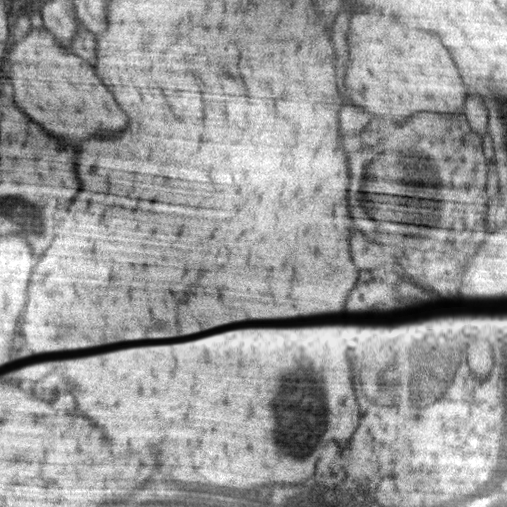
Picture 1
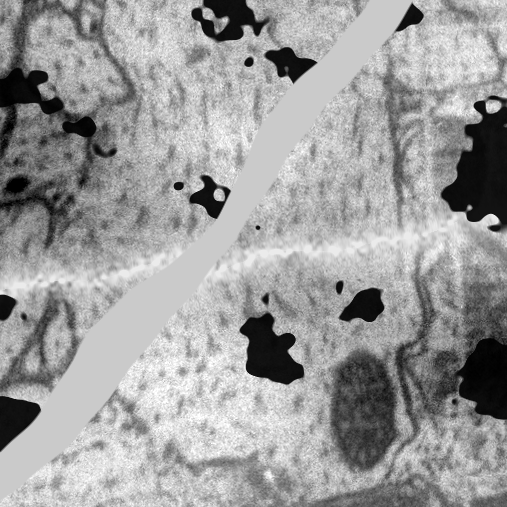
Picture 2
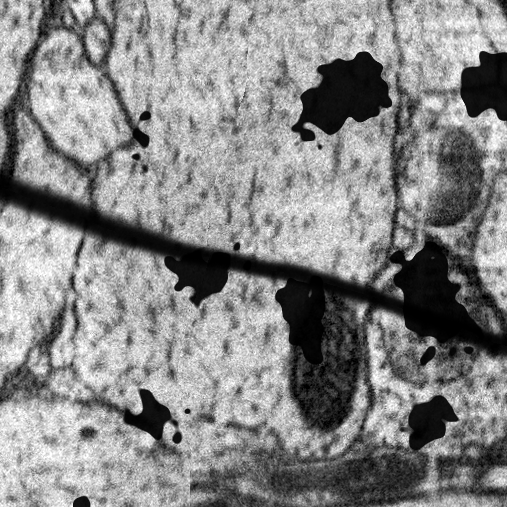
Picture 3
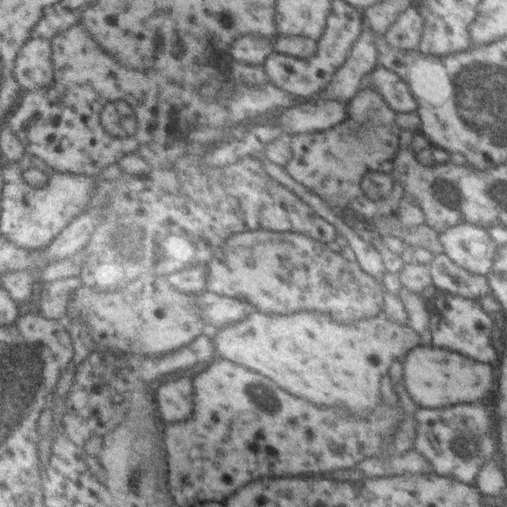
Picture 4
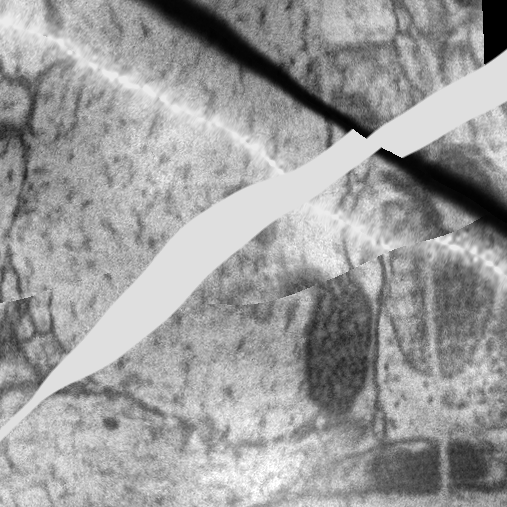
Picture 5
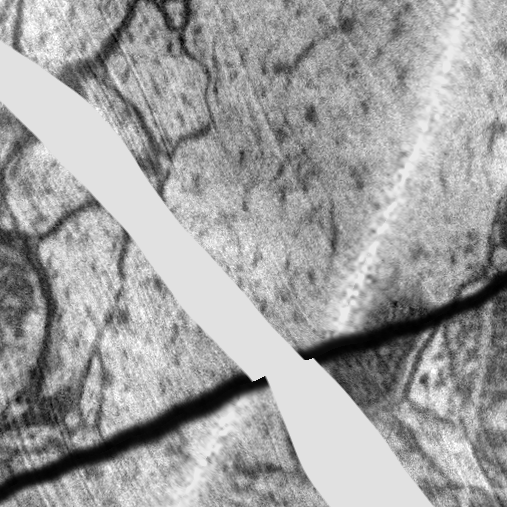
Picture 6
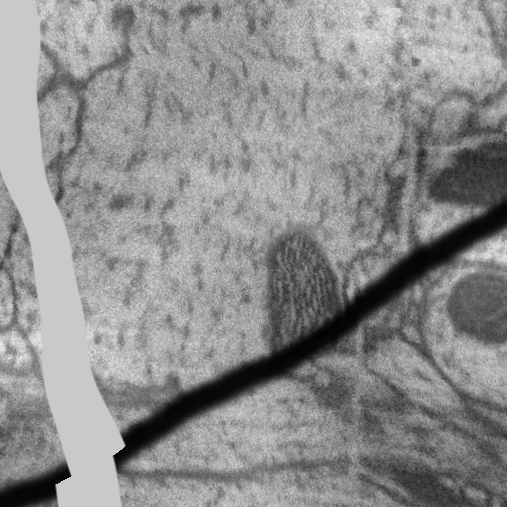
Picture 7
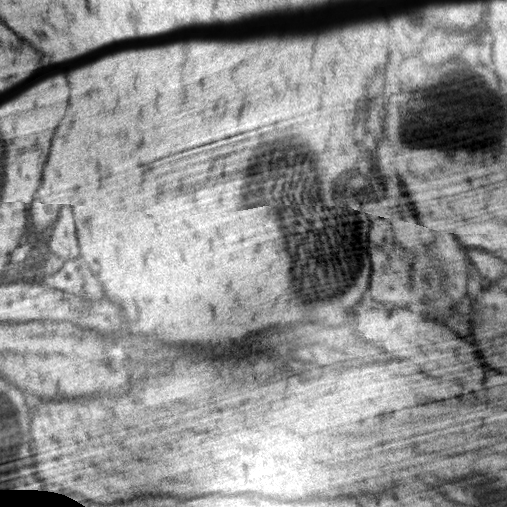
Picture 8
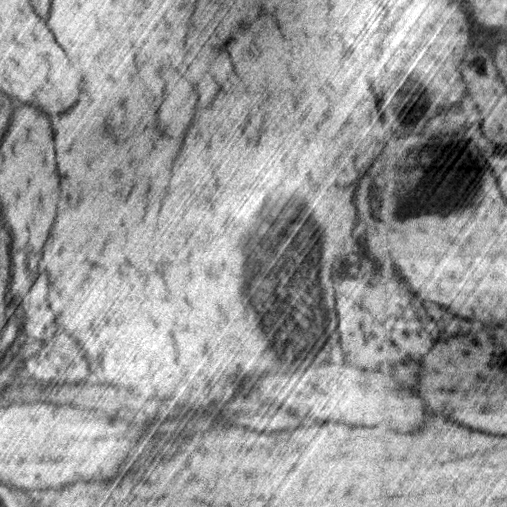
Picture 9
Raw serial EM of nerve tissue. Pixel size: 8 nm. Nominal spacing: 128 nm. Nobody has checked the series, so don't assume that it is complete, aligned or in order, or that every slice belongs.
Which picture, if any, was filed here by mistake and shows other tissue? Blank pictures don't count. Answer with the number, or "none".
4

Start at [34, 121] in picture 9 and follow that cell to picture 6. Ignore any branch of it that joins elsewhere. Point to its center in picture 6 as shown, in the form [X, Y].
[81, 265]

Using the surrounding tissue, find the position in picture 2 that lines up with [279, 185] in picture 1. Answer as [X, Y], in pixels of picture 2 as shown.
[321, 165]

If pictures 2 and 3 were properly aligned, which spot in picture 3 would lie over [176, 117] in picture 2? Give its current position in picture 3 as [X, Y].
[189, 174]

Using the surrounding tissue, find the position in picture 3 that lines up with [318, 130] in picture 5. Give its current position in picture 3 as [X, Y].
[387, 202]

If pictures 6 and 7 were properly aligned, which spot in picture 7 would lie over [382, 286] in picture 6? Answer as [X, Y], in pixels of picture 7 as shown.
[289, 248]

